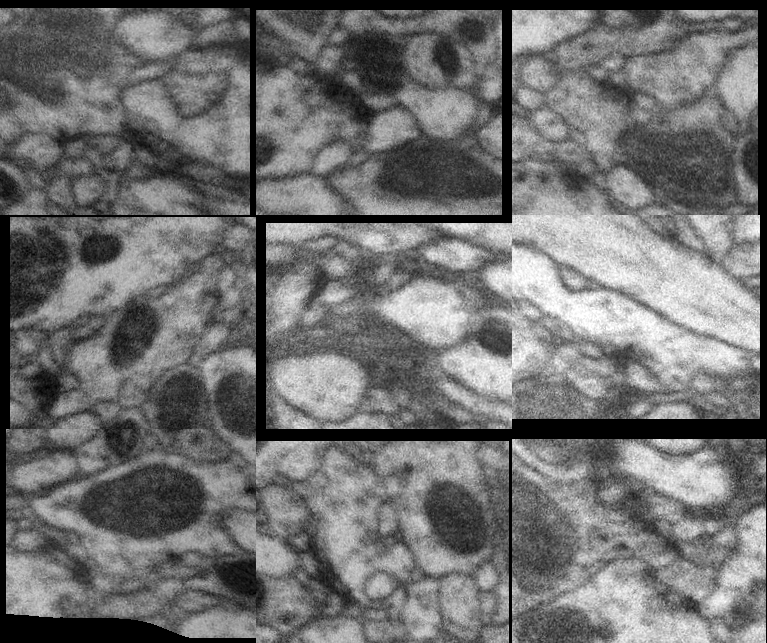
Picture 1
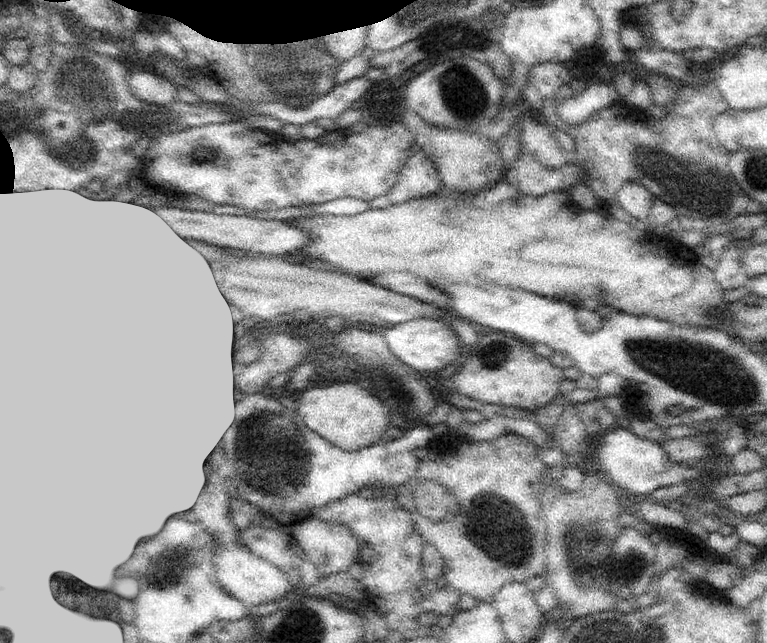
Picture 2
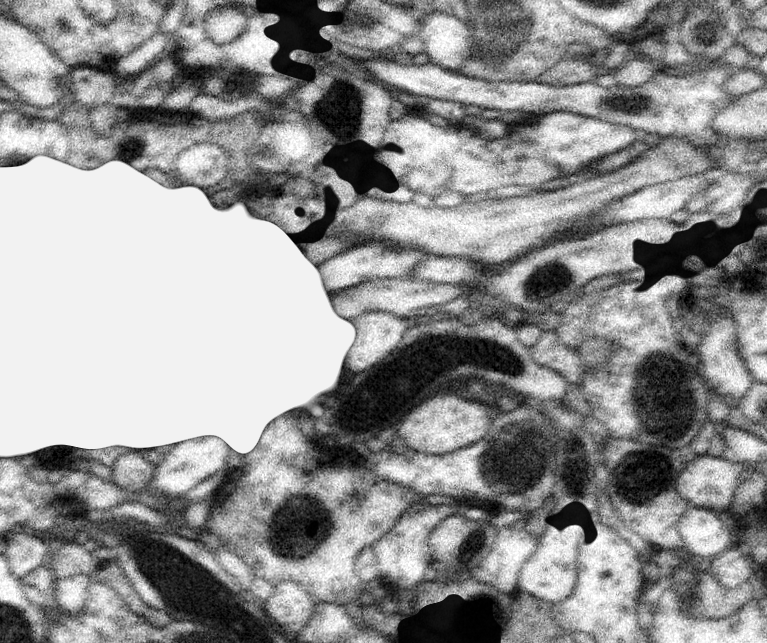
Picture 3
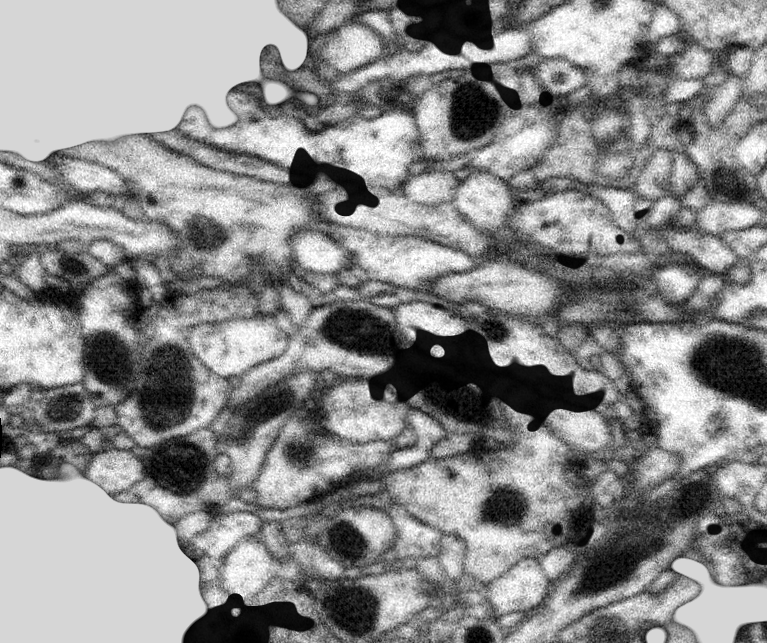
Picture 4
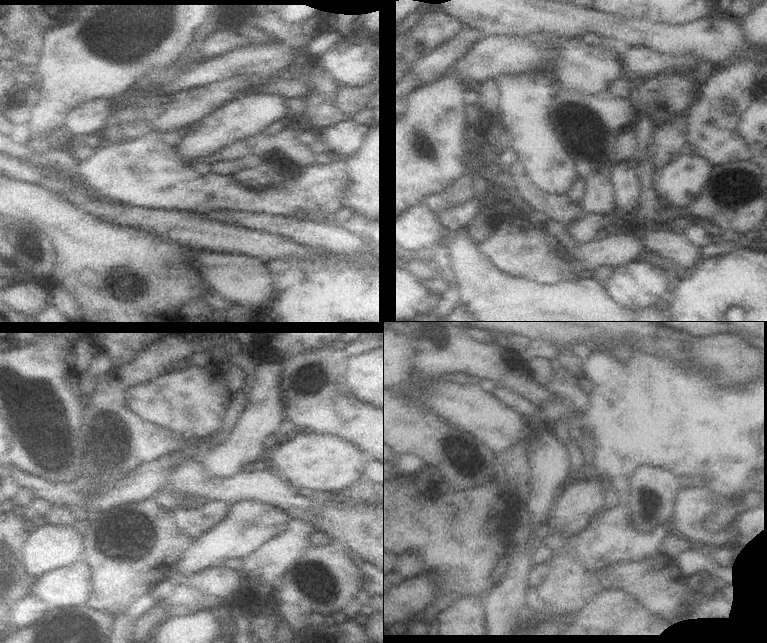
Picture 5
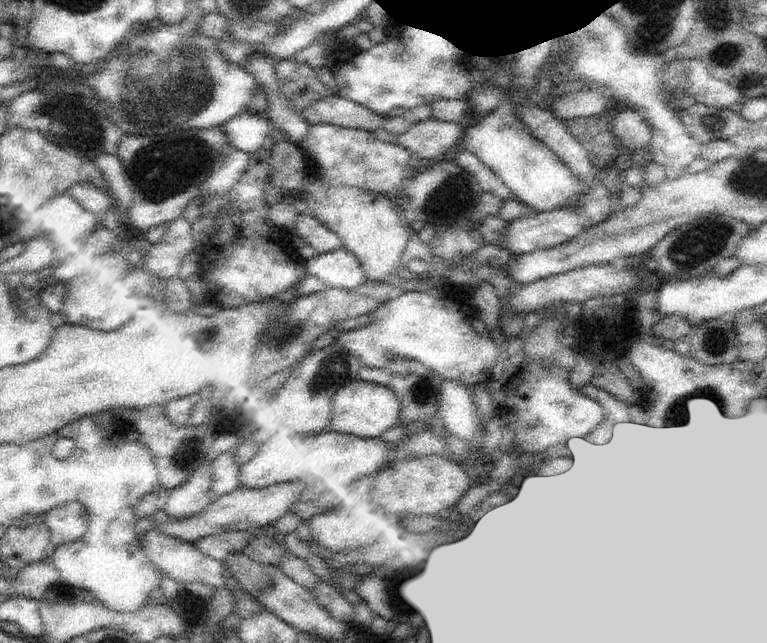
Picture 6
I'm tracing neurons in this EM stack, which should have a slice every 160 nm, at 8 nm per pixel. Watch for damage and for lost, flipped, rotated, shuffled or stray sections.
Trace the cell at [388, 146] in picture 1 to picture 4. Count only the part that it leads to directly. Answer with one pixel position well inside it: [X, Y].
[437, 188]

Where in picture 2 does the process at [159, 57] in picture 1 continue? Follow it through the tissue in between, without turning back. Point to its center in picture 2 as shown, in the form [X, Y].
[153, 89]

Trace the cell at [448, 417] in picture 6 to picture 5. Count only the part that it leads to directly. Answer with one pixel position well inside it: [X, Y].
[265, 412]

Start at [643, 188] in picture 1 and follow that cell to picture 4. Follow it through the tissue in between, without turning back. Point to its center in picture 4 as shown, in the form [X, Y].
[654, 182]

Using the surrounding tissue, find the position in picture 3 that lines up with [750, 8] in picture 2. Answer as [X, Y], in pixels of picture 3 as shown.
[33, 7]

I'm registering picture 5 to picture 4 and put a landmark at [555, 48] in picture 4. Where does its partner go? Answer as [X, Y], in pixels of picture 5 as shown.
[488, 73]

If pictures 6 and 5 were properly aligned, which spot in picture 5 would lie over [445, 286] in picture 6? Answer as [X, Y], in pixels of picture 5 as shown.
[301, 244]

